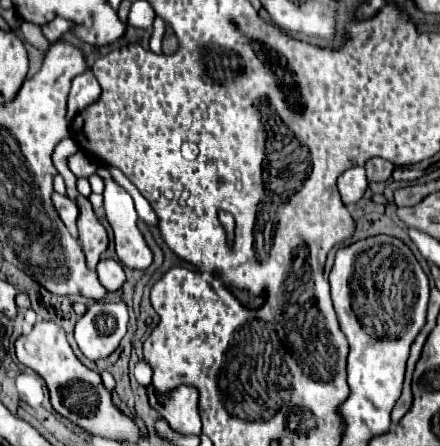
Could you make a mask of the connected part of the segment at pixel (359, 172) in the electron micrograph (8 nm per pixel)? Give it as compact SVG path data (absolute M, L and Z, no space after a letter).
M355 166L339 176L339 194L344 204L357 203L367 190L365 168Z

